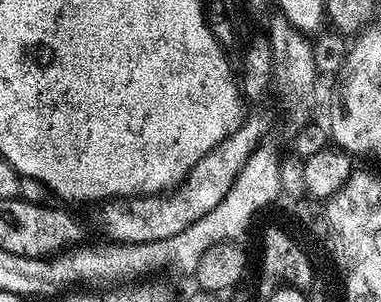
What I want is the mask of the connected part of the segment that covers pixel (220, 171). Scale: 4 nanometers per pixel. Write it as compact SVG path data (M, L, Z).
M251 116L245 125L229 135L197 162L173 193L158 196L132 197L128 200L117 200L108 203L104 208L103 224L107 238L116 243L140 244L141 242L160 241L179 234L181 230L193 222L203 218L213 210L218 202L232 188L237 174L244 168L248 156L262 143L269 126L264 121Z

